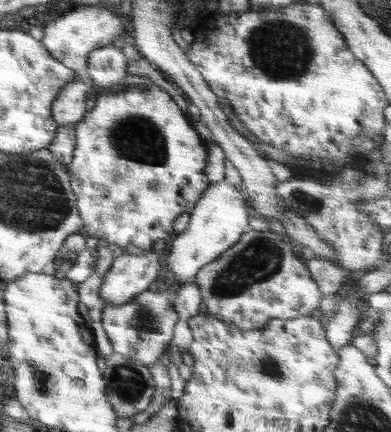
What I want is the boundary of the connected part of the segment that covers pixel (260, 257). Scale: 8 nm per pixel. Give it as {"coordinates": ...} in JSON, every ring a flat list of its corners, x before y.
{"coordinates":[[250,229,242,233,242,238,232,248,198,270,195,281,200,286,201,301,206,305,208,314,226,325,243,330,260,329,274,318,310,316,312,311,320,307,324,296,308,268,294,256,289,241,270,230,262,233]]}

